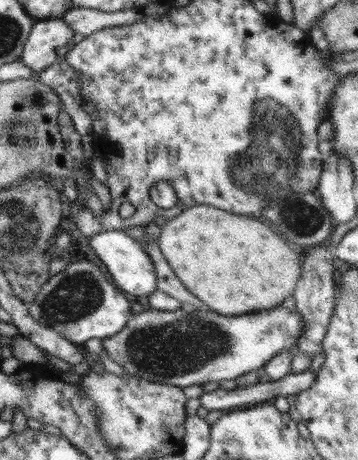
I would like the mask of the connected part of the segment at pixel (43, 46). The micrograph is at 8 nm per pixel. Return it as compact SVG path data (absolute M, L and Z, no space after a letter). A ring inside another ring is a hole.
M60 17L37 19L27 37L19 60L32 71L42 71L58 59L56 47L71 45L74 35L76 32Z

